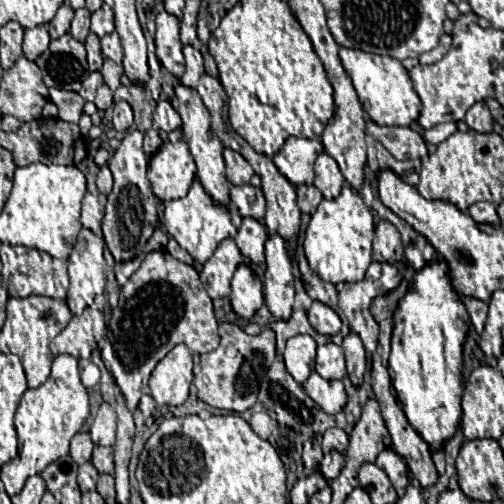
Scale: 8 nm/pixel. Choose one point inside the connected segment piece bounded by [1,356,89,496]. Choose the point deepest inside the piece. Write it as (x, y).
(48, 417)

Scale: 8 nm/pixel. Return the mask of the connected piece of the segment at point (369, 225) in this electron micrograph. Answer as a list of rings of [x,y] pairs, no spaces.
[[[349,184],[343,186],[339,198],[323,200],[311,214],[309,226],[305,230],[303,250],[311,270],[331,284],[339,282],[359,282],[371,264],[371,242],[373,242],[373,214],[365,206],[361,194]]]

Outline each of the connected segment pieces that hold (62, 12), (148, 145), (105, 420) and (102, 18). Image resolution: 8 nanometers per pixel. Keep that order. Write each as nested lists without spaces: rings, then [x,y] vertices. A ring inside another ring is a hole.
[[[63,4],[57,10],[55,18],[47,24],[47,30],[49,30],[51,38],[59,38],[59,36],[67,34],[69,32],[69,26],[71,26],[71,20],[73,20],[73,8],[67,6],[67,4]]]
[[[147,130],[145,132],[145,140],[143,140],[143,150],[145,150],[145,154],[147,156],[151,156],[159,146],[163,144],[163,140],[161,140],[161,136],[157,134],[157,130]]]
[[[103,402],[89,430],[93,442],[99,446],[113,446],[115,444],[115,422],[117,422],[115,410],[107,402]]]
[[[103,4],[97,12],[91,14],[91,32],[95,32],[101,38],[105,34],[111,34],[113,30],[115,30],[113,10],[107,4]]]

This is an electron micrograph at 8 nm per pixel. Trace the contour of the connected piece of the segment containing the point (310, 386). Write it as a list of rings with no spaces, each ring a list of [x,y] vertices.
[[[311,370],[303,388],[327,414],[341,412],[345,402],[347,402],[343,382],[341,380],[325,380],[315,370]]]

